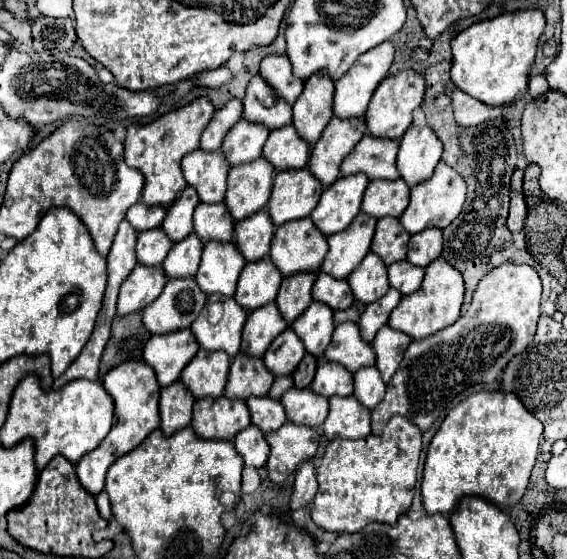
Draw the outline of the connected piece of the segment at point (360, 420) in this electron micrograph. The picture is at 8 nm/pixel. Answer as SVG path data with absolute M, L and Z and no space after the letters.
M331 396L329 414L323 422L323 434L327 440L335 438L365 438L371 434L371 412L363 408L355 396Z

